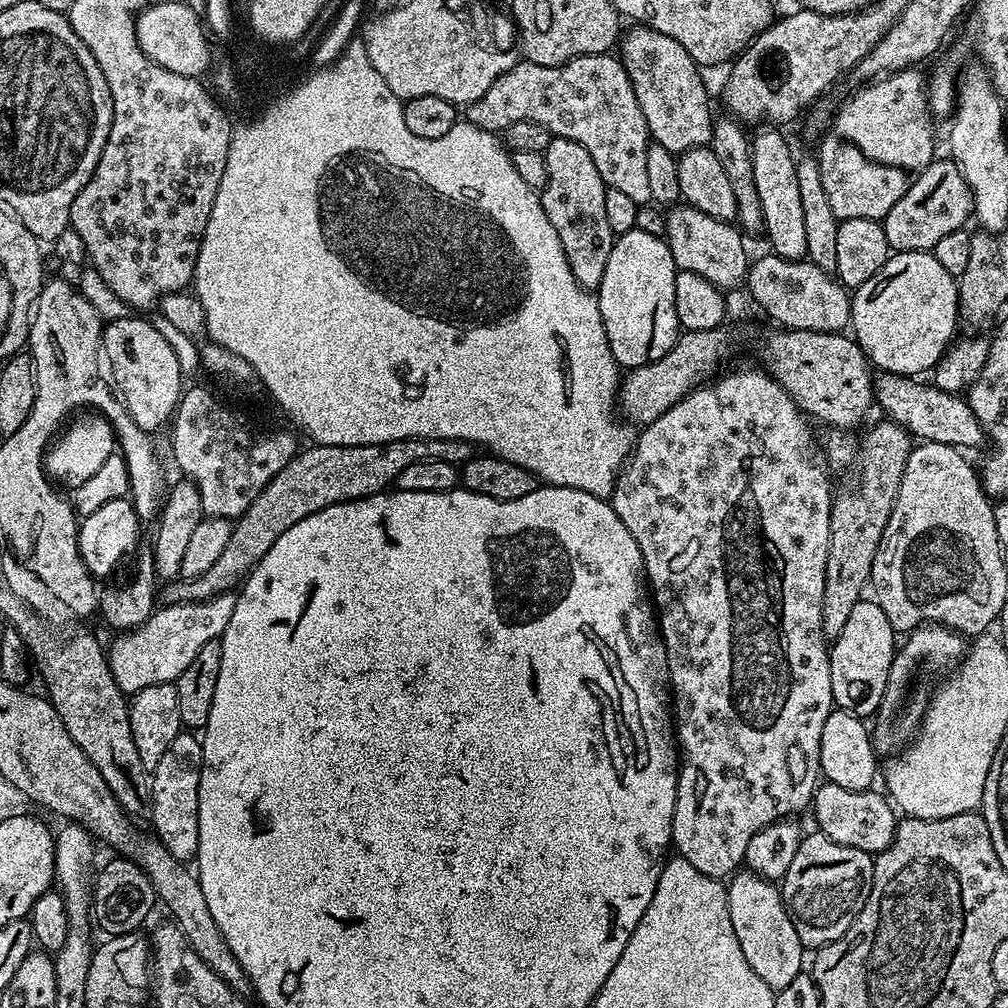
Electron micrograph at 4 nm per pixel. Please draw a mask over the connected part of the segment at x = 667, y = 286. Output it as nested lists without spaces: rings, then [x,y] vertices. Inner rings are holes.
[[[631,228],[628,232],[619,233],[612,241],[610,258],[606,258],[606,274],[598,289],[602,326],[606,326],[606,338],[621,369],[631,370],[654,362],[674,346],[676,337],[682,329],[674,306],[674,282],[677,266],[670,254],[670,246],[663,236],[646,234],[646,230]]]

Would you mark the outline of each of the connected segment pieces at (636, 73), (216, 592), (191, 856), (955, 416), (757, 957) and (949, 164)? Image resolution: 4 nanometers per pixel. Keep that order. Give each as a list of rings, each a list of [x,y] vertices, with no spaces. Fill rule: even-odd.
[[[632,26],[629,32],[627,29],[623,33],[619,41],[618,59],[624,65],[626,74],[633,84],[634,94],[637,95],[638,104],[642,108],[642,115],[646,118],[648,135],[655,144],[674,154],[711,145],[714,111],[712,112],[711,106],[708,105],[710,97],[697,72],[698,65],[692,61],[690,54],[686,54],[682,45],[674,42],[674,38],[653,28]]]
[[[398,438],[398,442],[371,444],[347,448],[312,444],[308,449],[297,451],[296,457],[250,502],[250,506],[232,525],[232,537],[226,542],[226,550],[214,561],[214,566],[201,576],[185,576],[169,580],[163,585],[164,604],[193,604],[232,592],[256,567],[266,550],[302,518],[310,518],[318,510],[331,504],[344,504],[347,500],[361,500],[391,489],[398,474],[414,466],[414,462],[441,460],[454,465],[465,464],[474,455],[473,445],[464,440],[427,440],[426,438]]]
[[[181,730],[174,742],[170,742],[162,762],[151,773],[152,807],[150,809],[151,831],[156,839],[181,862],[195,861],[198,850],[198,786],[200,771],[204,765],[204,746],[199,735]]]
[[[880,372],[874,380],[874,400],[884,411],[883,415],[905,428],[917,441],[938,442],[939,444],[949,444],[951,448],[969,450],[976,448],[980,443],[985,443],[986,437],[978,418],[974,418],[974,412],[970,410],[967,399],[963,395],[953,392],[943,392],[931,382],[919,384],[919,379],[910,376],[899,376],[893,372]]]
[[[740,870],[727,881],[728,905],[730,906],[730,922],[734,926],[734,935],[738,938],[738,946],[742,946],[742,954],[746,954],[746,962],[754,969],[754,974],[766,982],[774,990],[790,986],[794,978],[802,975],[806,964],[806,949],[798,938],[798,930],[794,930],[794,922],[790,922],[790,914],[780,897],[779,887],[771,880],[764,880],[747,870]]]
[[[936,158],[930,166],[926,166],[926,170],[922,170],[922,174],[918,174],[906,194],[902,194],[902,198],[898,198],[894,206],[890,206],[882,223],[886,230],[886,242],[893,253],[923,252],[934,247],[940,239],[946,238],[946,234],[954,234],[954,230],[964,228],[972,215],[972,191],[968,189],[966,178],[962,178],[955,160]]]

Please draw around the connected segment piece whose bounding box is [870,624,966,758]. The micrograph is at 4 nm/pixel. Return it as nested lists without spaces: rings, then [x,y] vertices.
[[[925,624],[922,628],[913,628],[907,633],[905,640],[908,641],[905,644],[903,641],[896,649],[896,657],[890,666],[890,678],[886,682],[886,694],[882,694],[880,708],[874,714],[876,725],[873,723],[870,728],[872,748],[880,758],[891,758],[908,746],[924,723],[924,712],[928,709],[928,702],[936,690],[936,685],[964,659],[966,651],[965,637],[950,628],[943,628],[940,624]]]

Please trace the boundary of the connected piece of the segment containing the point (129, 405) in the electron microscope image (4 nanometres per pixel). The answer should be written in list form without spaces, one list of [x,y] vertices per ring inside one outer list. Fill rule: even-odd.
[[[129,314],[103,325],[102,356],[107,367],[108,364],[112,367],[111,383],[123,400],[130,418],[134,418],[134,422],[138,422],[144,432],[156,434],[176,414],[182,395],[182,373],[170,342],[162,338],[151,319],[143,320],[140,316],[143,315]]]

